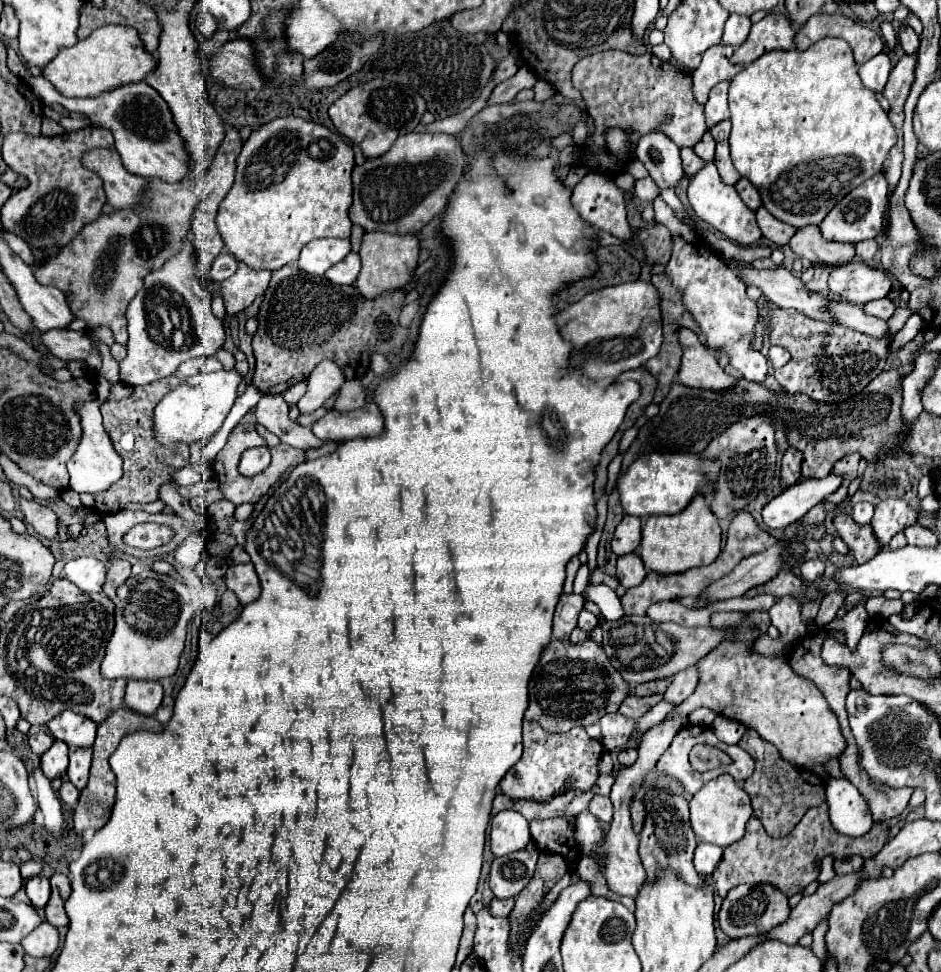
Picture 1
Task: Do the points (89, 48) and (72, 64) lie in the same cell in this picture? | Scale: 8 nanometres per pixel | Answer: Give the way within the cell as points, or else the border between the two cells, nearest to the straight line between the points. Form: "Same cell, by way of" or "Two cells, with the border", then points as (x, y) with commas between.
Same cell, by way of (85, 62)

